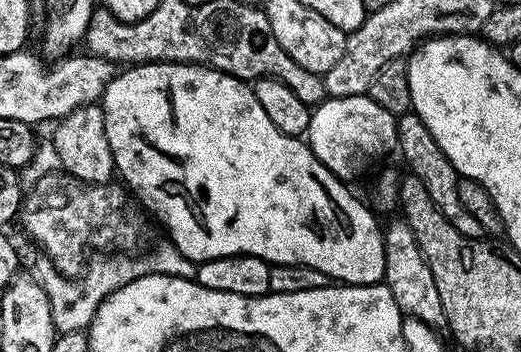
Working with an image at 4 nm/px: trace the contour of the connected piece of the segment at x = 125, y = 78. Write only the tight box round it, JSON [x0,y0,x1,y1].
[101,61,385,285]

